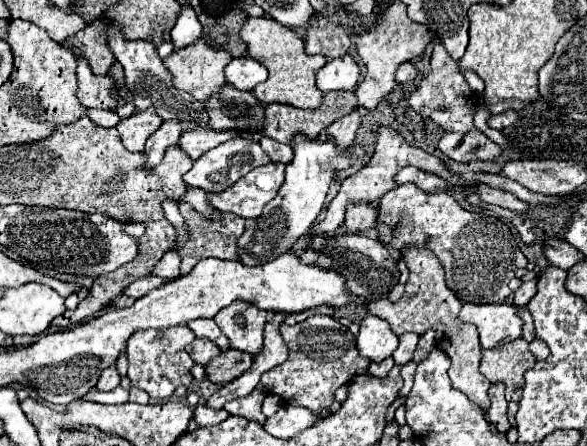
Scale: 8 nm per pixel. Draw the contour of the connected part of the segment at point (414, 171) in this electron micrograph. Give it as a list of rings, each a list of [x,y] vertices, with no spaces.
[[[407,166],[403,170],[397,172],[395,176],[395,182],[401,186],[401,184],[415,184],[417,188],[425,190],[425,192],[437,192],[437,190],[447,190],[449,188],[449,182],[443,180],[441,176],[437,174],[429,174],[429,172],[423,172],[419,168],[413,168],[413,166]]]

